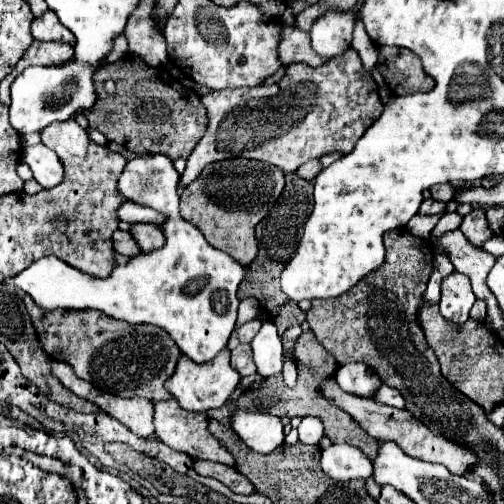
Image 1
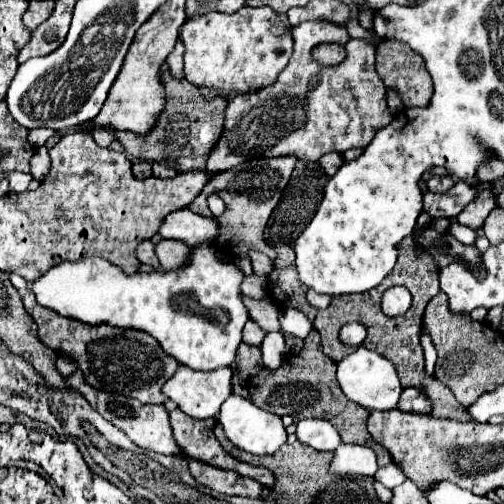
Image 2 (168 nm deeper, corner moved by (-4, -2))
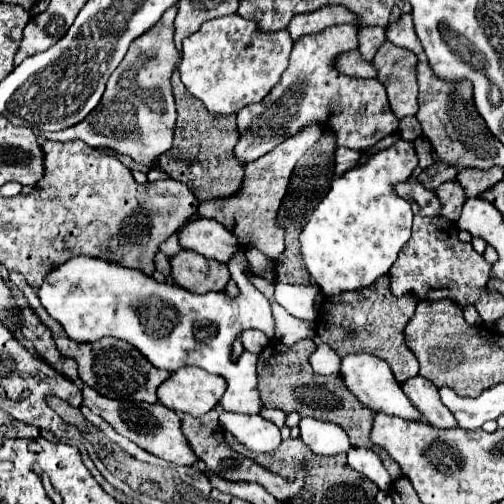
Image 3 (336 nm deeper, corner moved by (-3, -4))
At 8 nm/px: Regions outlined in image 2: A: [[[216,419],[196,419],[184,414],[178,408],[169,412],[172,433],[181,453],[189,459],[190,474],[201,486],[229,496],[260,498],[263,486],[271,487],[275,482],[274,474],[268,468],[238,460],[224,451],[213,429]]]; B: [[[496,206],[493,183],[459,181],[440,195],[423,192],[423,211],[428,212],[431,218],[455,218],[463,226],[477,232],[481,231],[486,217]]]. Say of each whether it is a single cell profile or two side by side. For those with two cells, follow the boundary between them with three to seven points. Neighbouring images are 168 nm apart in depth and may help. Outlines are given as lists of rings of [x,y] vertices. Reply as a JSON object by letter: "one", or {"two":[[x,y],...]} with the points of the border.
{"A":{"two":[[189,459],[198,459],[215,467],[237,471],[242,475],[252,477],[263,485]]},"B":{"two":[[471,184],[478,190],[478,194],[457,214],[456,218]]}}

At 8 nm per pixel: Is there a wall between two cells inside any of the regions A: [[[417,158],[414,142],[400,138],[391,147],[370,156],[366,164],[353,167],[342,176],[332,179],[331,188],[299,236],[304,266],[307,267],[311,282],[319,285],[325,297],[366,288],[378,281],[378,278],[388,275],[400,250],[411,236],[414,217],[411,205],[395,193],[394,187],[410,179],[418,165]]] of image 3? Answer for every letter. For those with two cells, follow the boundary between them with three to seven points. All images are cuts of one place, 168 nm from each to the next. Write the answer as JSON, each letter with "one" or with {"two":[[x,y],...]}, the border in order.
{"A":"one"}

